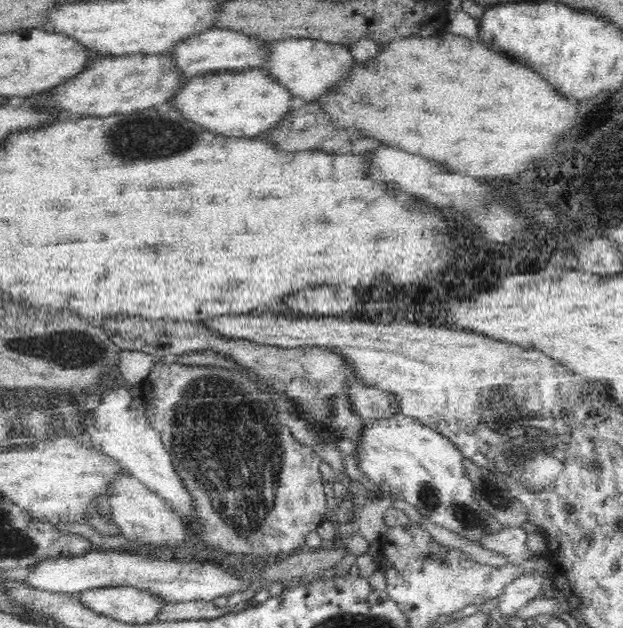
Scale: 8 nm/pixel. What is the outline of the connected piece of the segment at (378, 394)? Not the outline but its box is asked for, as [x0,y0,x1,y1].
[345,380,399,420]

